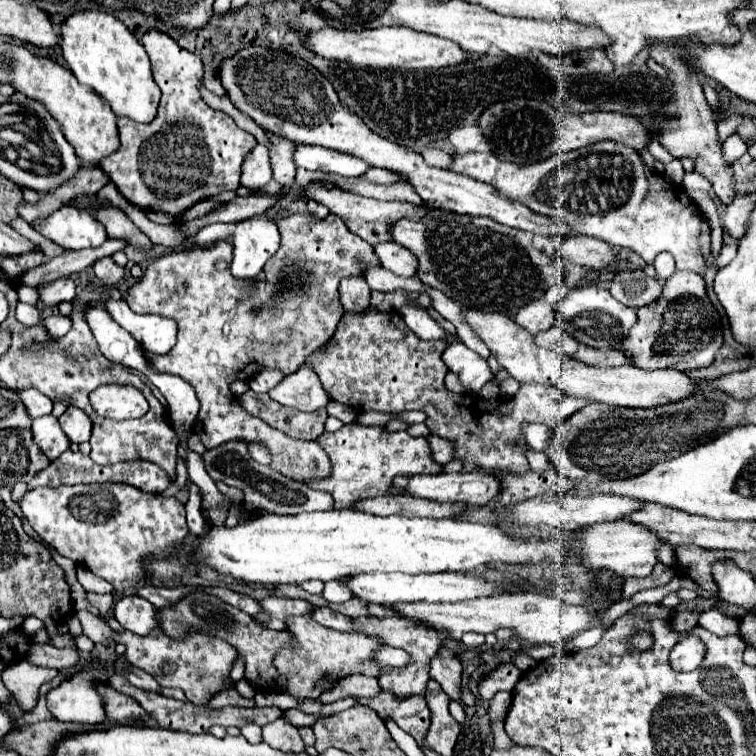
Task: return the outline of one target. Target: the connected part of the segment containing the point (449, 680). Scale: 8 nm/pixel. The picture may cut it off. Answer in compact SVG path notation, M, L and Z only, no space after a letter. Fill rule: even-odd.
M438 648L438 654L430 662L430 678L434 678L452 700L460 700L460 672L462 662L456 654L452 650Z

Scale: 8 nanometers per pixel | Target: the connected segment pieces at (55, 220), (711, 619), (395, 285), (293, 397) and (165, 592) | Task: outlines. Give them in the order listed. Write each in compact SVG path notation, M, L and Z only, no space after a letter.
M72 206L54 210L44 220L36 220L32 228L44 238L68 250L96 248L106 240L104 226L96 218L90 218L86 210L78 210Z
M716 608L708 610L708 612L702 612L700 618L698 618L698 626L706 628L708 632L716 634L716 636L728 636L728 634L740 634L740 622L738 620L732 620L724 614L720 614Z
M372 268L366 274L366 282L376 292L394 292L394 290L410 290L416 284L416 278L400 278L396 274L390 274L384 268Z
M300 366L298 372L282 378L280 384L274 386L268 394L282 406L302 412L314 412L328 404L328 396L320 386L318 376L308 366Z
M142 586L136 590L136 594L140 598L146 598L152 606L160 608L160 606L168 606L178 602L182 596L186 596L188 592L192 592L190 586L178 586L178 588L166 588L166 586Z

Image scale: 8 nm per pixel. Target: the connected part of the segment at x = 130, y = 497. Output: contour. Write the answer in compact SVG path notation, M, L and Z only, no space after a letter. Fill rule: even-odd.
M78 484L58 488L34 488L20 498L20 510L28 518L34 532L58 550L60 556L84 564L96 576L108 580L116 592L130 592L140 582L144 560L150 554L166 554L174 542L182 542L188 534L184 504L176 498L162 498L146 494L128 484Z

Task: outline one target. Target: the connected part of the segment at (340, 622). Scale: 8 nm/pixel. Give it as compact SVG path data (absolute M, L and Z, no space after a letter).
M314 608L310 614L318 624L326 626L326 628L334 628L334 630L342 630L342 632L352 632L352 620L340 612L334 612L330 608Z

